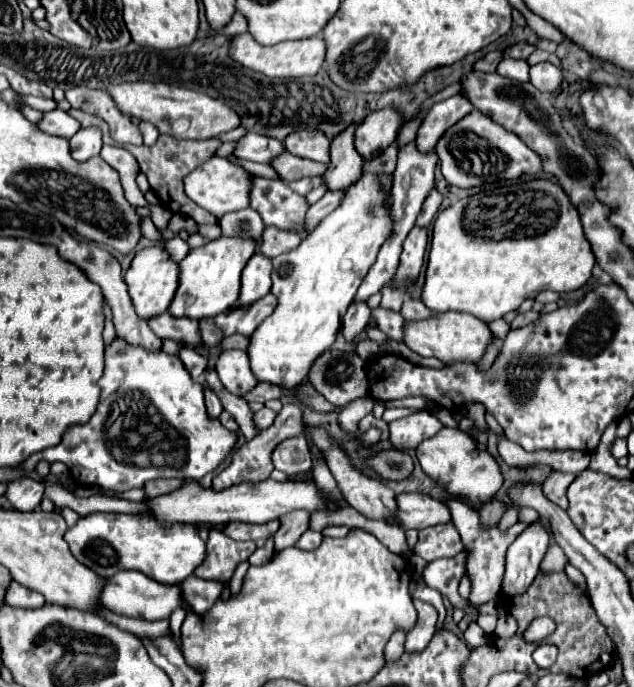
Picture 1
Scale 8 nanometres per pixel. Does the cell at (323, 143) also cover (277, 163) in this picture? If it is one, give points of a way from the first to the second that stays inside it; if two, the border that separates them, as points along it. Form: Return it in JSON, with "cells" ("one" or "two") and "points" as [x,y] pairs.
{"cells":"two","points":[[285,150],[292,153],[292,155],[295,155],[296,157],[302,159],[310,159],[310,161],[313,162],[328,164]]}

